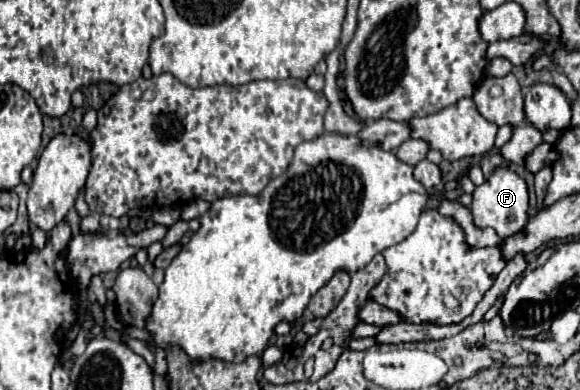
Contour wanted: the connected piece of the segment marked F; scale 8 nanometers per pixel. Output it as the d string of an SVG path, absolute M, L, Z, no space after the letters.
M498 168L482 186L478 186L472 194L472 216L476 228L494 228L498 236L512 236L524 228L528 218L528 188L526 182L508 168Z

